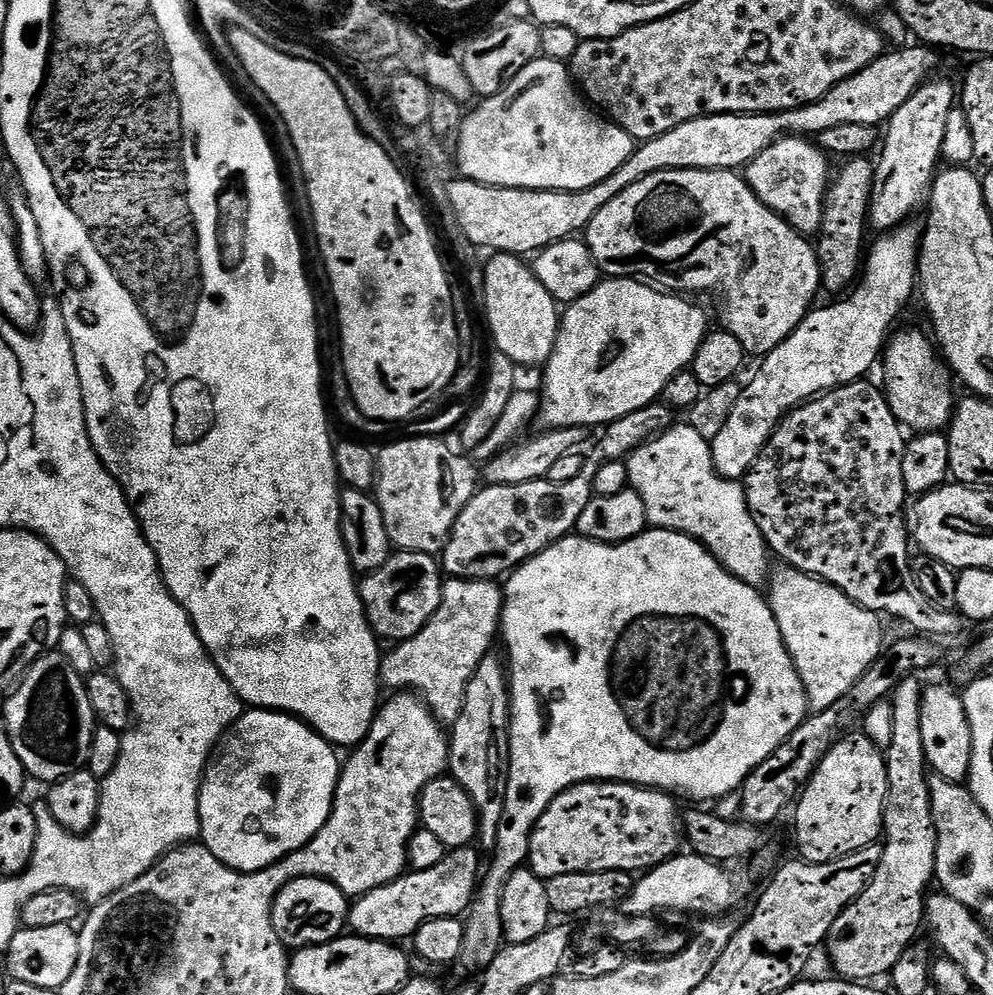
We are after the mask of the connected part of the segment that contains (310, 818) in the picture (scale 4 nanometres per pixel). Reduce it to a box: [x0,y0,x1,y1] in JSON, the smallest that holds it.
[200,710,342,872]

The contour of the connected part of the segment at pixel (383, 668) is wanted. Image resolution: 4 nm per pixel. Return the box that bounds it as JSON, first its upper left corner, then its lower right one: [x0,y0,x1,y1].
[380,578,504,726]

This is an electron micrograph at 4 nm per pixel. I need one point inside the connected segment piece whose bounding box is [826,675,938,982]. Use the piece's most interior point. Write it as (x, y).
(867, 940)

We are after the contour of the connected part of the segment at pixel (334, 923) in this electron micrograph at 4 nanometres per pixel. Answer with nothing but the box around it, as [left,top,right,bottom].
[271,876,350,949]

